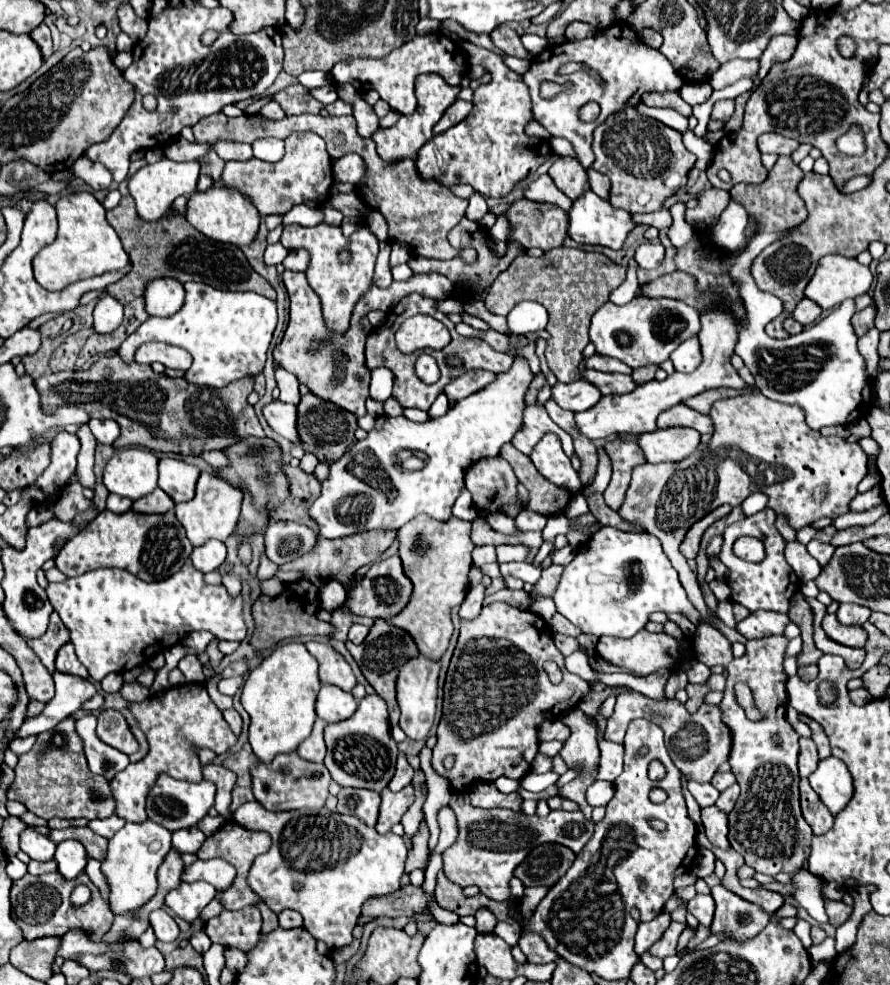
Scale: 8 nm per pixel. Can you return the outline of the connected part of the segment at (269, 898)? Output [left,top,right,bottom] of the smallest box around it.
[235,802,407,950]

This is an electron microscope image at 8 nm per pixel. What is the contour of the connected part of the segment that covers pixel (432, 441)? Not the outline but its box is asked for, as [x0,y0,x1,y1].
[309,356,533,538]

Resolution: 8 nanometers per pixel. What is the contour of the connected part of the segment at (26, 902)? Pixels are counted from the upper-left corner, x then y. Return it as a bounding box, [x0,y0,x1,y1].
[11,872,113,940]

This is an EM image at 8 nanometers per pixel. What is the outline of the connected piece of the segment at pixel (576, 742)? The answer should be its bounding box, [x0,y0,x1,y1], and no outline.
[559,708,599,776]

